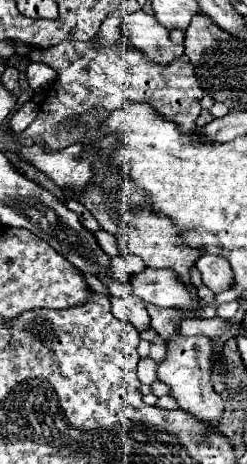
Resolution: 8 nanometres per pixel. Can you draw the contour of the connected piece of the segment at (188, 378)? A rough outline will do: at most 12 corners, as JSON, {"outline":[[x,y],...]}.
{"outline":[[210,337],[168,341],[158,379],[178,407],[218,425],[210,383]]}

